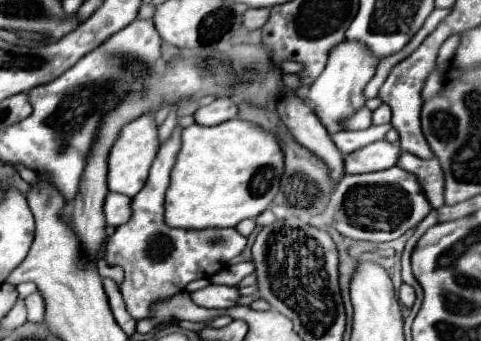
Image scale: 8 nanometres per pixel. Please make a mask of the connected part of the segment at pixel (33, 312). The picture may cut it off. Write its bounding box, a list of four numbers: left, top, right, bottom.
[26,291,44,321]

